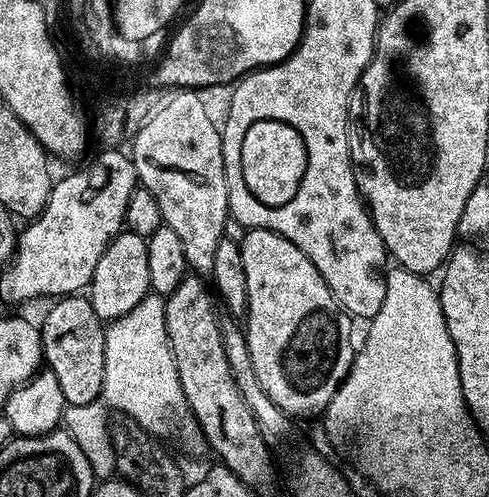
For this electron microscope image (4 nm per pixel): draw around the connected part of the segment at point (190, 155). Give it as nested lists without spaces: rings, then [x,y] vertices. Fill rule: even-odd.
[[[177,90],[170,96],[173,97],[170,100],[168,97],[162,103],[153,117],[131,140],[131,159],[140,187],[146,188],[155,198],[155,202],[159,202],[163,224],[175,230],[175,234],[179,236],[188,267],[194,273],[209,274],[215,266],[215,250],[226,235],[225,223],[230,223],[231,220],[229,191],[221,149],[223,132],[206,116],[205,107],[199,102],[196,91]]]

